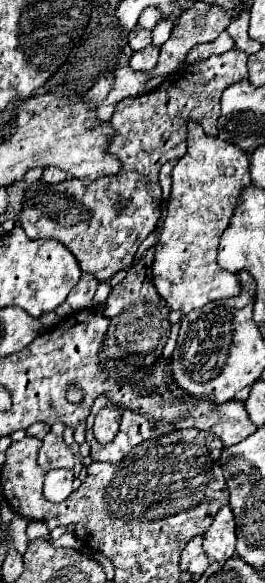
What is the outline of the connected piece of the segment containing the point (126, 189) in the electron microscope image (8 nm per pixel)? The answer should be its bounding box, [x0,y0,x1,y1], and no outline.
[19,48,247,282]

